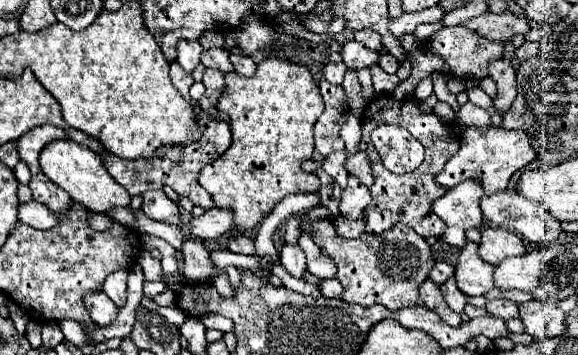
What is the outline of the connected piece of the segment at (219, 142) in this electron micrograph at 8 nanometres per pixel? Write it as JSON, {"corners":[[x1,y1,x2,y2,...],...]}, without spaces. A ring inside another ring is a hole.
{"corners":[[207,120,203,128,203,136,199,138,199,142,193,142,191,146,173,146,173,148,159,148,159,152,155,154,155,160,121,160,117,156,113,156,111,152,103,154,103,162,105,168,109,170,109,174,129,190,131,196,135,194,143,194,145,190,151,188,161,188,161,184,171,186,177,194,187,196,195,206,201,206,205,210,213,208,213,200,211,194,199,186,197,178,199,172,205,164,217,160,231,144,231,132,229,132,229,124,227,122,217,122,217,120]]}

